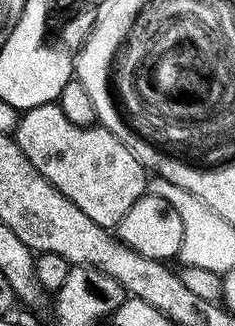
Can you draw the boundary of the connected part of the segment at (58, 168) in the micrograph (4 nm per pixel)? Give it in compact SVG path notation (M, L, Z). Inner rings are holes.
M56 104L39 105L20 118L19 133L25 136L23 152L33 168L83 215L102 227L116 226L147 189L145 166L107 130L71 123Z

